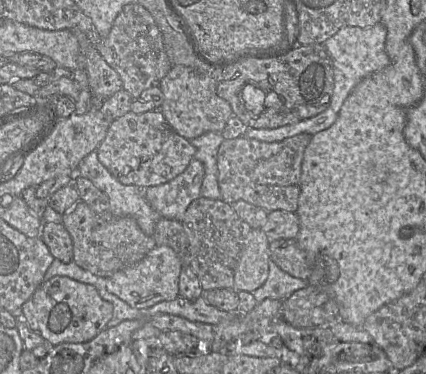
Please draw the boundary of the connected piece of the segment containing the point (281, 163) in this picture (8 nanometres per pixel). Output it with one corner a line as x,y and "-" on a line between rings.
299,134
280,142
262,142
245,137
224,139
217,156
221,200
230,205
242,200
268,213
276,210
296,213
302,161
311,138
310,134

